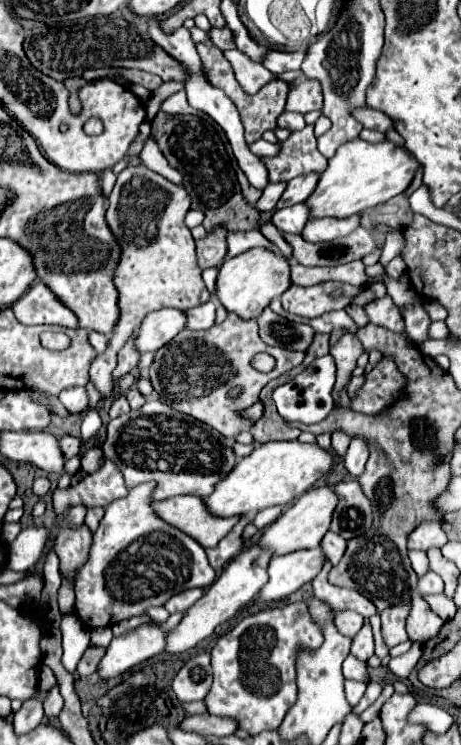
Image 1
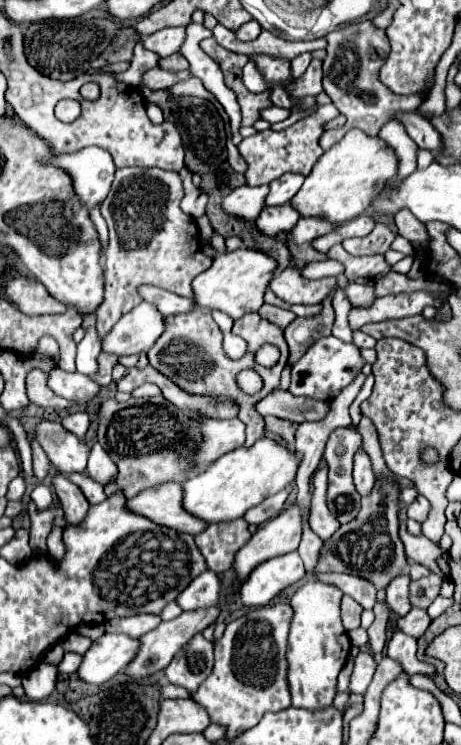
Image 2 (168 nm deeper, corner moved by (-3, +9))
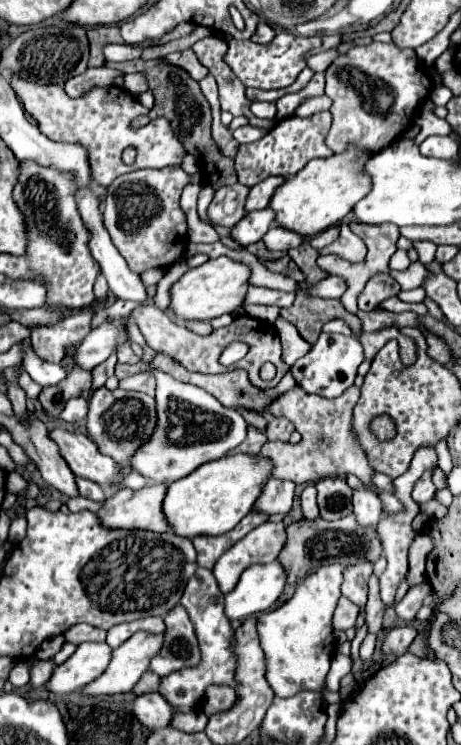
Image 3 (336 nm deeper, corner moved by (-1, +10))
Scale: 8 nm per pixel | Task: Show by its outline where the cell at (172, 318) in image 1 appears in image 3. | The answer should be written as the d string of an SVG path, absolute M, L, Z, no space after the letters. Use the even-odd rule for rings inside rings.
M116 319L114 323L102 323L92 329L90 335L76 347L72 361L80 369L94 369L98 363L106 361L110 353L124 341L128 339L120 319Z

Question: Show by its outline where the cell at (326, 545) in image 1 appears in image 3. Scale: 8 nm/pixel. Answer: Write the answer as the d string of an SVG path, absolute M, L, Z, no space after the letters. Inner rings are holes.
M306 487L300 495L302 499L302 511L306 519L316 519L318 517L318 505L316 505L316 489L314 487Z

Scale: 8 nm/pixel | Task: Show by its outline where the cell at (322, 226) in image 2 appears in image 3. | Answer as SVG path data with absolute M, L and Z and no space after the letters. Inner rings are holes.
M272 225L268 233L262 237L262 243L268 251L288 251L292 247L298 247L304 239L298 233L290 233L288 229Z

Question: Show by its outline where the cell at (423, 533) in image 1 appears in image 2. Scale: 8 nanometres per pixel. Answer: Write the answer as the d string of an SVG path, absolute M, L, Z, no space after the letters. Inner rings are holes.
M418 496L418 500L408 506L408 518L412 518L412 520L416 520L416 522L422 524L428 518L430 510L432 510L430 502L424 496Z

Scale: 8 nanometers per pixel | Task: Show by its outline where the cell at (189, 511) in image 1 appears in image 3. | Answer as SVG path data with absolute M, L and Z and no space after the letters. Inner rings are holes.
M152 483L140 491L120 489L110 495L98 511L100 523L108 529L144 529L144 531L168 531L168 523L162 513L162 499L166 485Z

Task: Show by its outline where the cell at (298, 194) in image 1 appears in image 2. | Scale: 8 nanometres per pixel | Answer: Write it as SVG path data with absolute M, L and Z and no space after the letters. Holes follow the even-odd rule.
M284 174L284 176L276 178L274 182L270 182L270 194L266 196L266 204L268 206L288 204L296 196L296 192L300 190L302 184L304 184L302 174Z

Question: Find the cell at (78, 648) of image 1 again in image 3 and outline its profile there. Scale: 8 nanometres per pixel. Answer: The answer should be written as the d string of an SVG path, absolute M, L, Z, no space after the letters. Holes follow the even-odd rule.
M26 663L14 665L14 669L12 669L10 675L8 675L8 681L10 681L14 687L26 685L28 679L30 679L30 665L26 665Z

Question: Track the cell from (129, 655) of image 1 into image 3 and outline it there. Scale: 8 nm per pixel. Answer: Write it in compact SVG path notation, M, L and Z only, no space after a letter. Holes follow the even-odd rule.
M82 643L74 651L74 655L58 665L46 683L50 693L72 693L100 677L110 663L112 649L106 643Z

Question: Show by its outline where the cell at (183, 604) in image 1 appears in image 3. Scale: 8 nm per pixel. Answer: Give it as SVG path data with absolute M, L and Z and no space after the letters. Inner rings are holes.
M198 567L198 571L188 579L180 603L186 607L190 621L194 625L202 661L200 661L200 665L196 665L196 669L180 669L178 673L170 673L170 677L162 677L162 685L160 685L158 693L162 697L166 697L166 701L170 701L170 707L174 711L190 713L190 711L194 711L196 705L200 705L200 701L204 699L204 693L210 685L238 687L238 681L236 681L238 657L232 649L236 643L234 629L230 627L230 621L224 615L224 595L220 593L210 569Z

